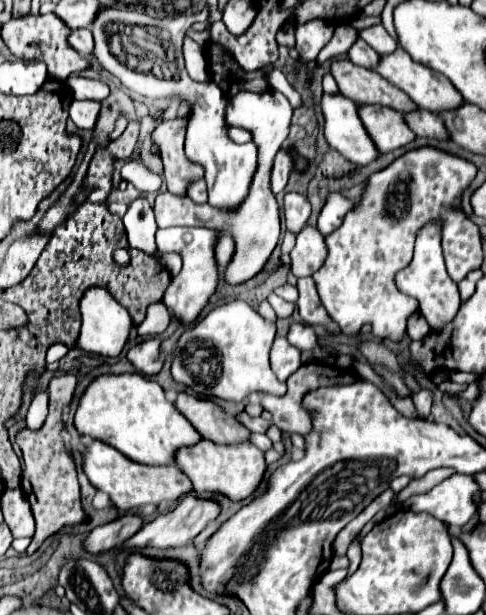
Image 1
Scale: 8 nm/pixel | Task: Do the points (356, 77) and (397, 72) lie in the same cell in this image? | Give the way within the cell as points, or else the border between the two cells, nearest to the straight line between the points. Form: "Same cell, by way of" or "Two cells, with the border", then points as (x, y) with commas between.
Two cells, with the border (377, 69), (378, 74), (383, 76), (383, 79), (388, 80), (390, 84), (405, 92), (419, 106), (419, 109)

